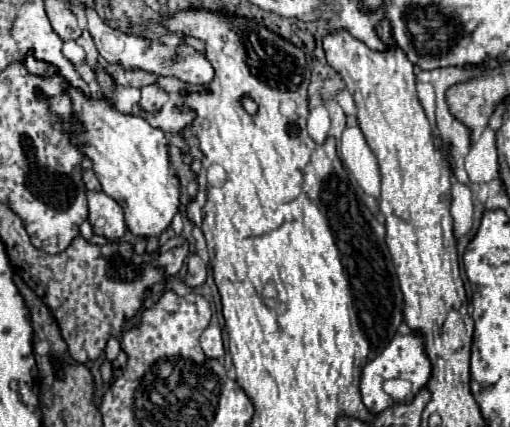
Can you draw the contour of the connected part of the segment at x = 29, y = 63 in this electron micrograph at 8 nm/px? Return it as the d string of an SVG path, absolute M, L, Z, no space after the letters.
M27 51L25 59L23 59L23 67L31 73L31 75L39 75L39 77L49 77L49 75L59 75L59 69L53 67L53 63L41 61L33 55L33 51Z

